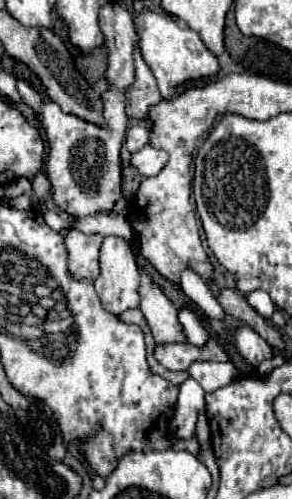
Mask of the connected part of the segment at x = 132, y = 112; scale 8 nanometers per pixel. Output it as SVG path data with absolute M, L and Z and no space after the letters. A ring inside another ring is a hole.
M135 50L135 82L127 90L127 114L129 118L145 120L147 118L147 108L151 104L157 104L161 100L157 80L145 60L141 58L141 52Z

